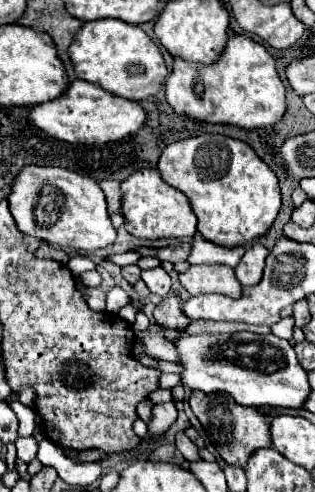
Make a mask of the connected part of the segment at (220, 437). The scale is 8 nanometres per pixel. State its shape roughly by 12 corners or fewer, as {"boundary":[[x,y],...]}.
{"boundary":[[229,394],[189,406],[227,464],[271,446],[271,416]]}

